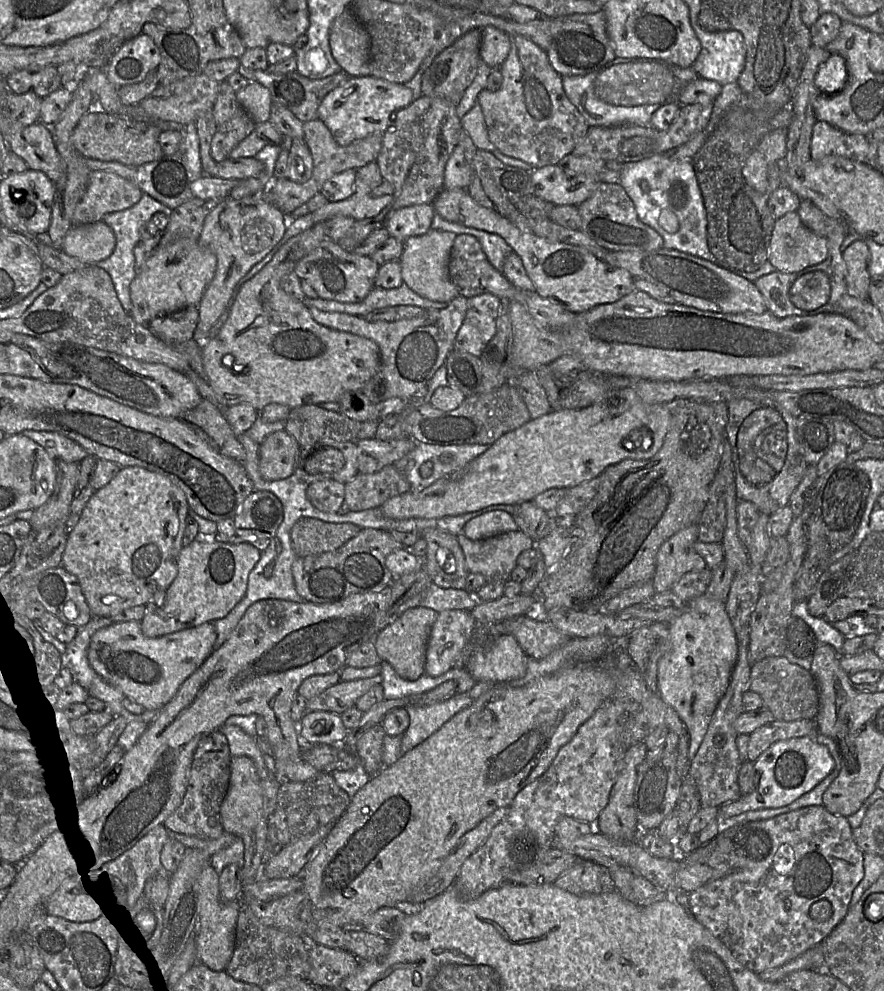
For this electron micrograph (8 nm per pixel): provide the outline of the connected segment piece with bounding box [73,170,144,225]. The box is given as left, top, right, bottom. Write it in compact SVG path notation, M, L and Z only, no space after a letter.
M92 170L87 189L75 207L73 225L96 222L105 214L128 209L139 202L143 193L136 184L116 173Z

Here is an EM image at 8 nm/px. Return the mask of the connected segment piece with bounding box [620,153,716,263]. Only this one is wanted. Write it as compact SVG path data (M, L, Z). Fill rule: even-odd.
M663 153L641 161L627 162L623 164L620 184L632 199L639 219L663 237L664 248L716 263L708 246L707 214L692 158L671 160ZM664 209L672 211L678 219L679 229L674 233L665 230L659 222Z

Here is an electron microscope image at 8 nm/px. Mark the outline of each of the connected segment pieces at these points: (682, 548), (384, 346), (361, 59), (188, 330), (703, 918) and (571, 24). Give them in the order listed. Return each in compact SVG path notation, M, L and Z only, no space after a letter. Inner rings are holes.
M693 524L680 530L661 545L651 579L655 593L670 591L685 574L707 568L705 560L693 550L693 544L697 540L698 526Z
M457 296L444 309L427 309L420 316L394 322L368 321L346 313L324 312L313 306L309 307L309 311L313 319L325 327L365 337L378 345L380 368L361 390L376 405L394 397L415 399L426 388L428 381L454 349L455 338L466 316L467 300Z
M351 8L333 21L329 47L335 62L348 77L369 76L370 37Z
M198 306L157 316L148 323L150 331L170 345L186 342L193 338L199 321Z
M823 805L743 824L732 840L739 847L739 869L688 894L689 910L747 969L760 974L779 968L820 945L845 918L852 893L865 874L864 852L856 844L852 830L847 817L833 814ZM819 900L828 900L833 908L830 919L822 922L810 916L811 906Z
M603 10L593 14L574 14L549 18L551 42L548 60L561 76L584 76L610 64L615 58L613 45L606 31Z

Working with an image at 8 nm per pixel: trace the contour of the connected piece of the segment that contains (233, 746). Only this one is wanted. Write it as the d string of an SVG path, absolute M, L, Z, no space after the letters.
M224 724L218 731L226 736L232 757L247 756L251 758L261 779L267 776L264 754L260 749L258 738L250 736L235 725Z

